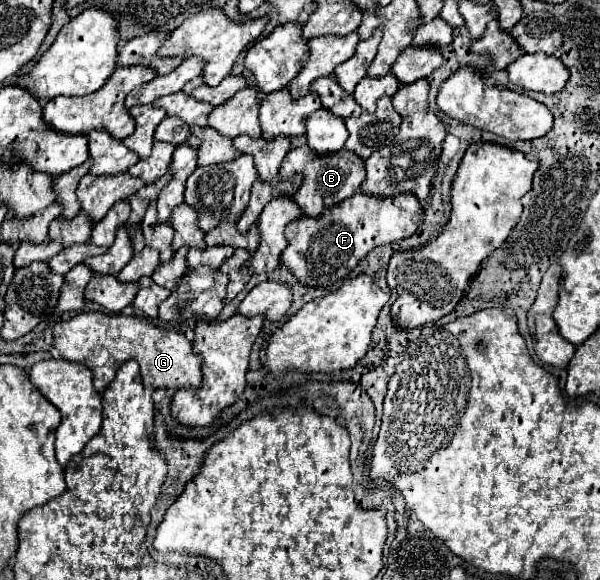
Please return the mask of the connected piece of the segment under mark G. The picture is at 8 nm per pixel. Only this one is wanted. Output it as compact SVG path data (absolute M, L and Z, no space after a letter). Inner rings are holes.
M84 312L68 322L54 326L54 348L68 362L84 364L94 374L96 392L104 392L106 386L114 380L116 370L126 360L136 360L140 364L142 384L146 388L192 388L196 390L202 384L200 356L192 352L192 344L184 334L174 330L164 330L154 326L146 318L122 316L122 314L102 314L102 312Z

